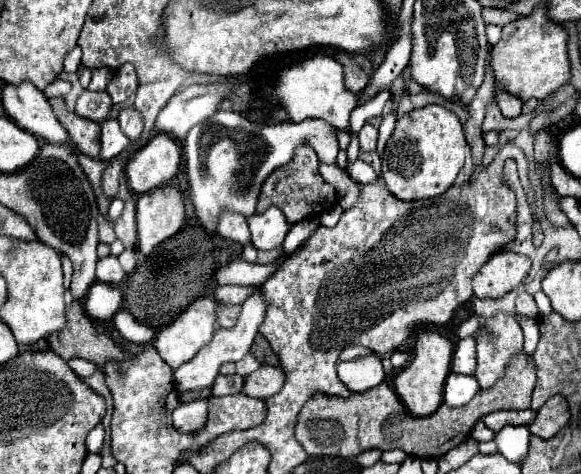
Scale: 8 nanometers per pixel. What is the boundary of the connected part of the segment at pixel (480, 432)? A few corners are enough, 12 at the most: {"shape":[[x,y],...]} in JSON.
{"shape":[[476,423],[472,429],[472,437],[478,441],[494,439],[492,429]]}

